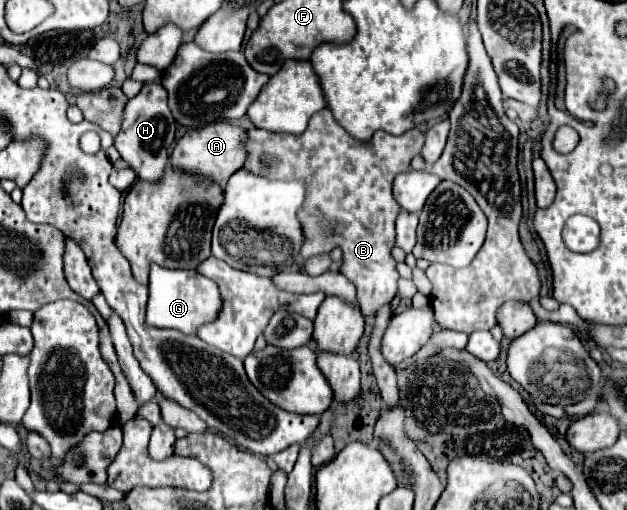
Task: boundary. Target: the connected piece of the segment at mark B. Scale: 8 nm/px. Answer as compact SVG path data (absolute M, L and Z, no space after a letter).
M329 109L317 111L309 119L309 127L301 135L273 133L273 131L265 131L257 127L251 127L245 131L243 147L247 151L247 159L245 159L243 169L253 175L265 175L267 179L277 179L277 181L301 179L305 183L305 189L307 189L305 203L297 213L301 229L303 229L303 237L305 237L301 245L301 255L303 259L307 259L313 255L329 253L335 247L339 247L343 251L343 265L339 271L357 287L357 297L359 297L361 311L365 317L375 315L375 311L381 305L389 303L397 293L399 273L395 267L397 261L391 257L391 249L395 247L395 219L399 215L399 205L391 195L391 185L399 173L409 171L411 159L419 155L423 141L425 141L425 133L413 127L399 137L377 131L371 143L359 143L351 139L339 127L339 123L335 123Z

